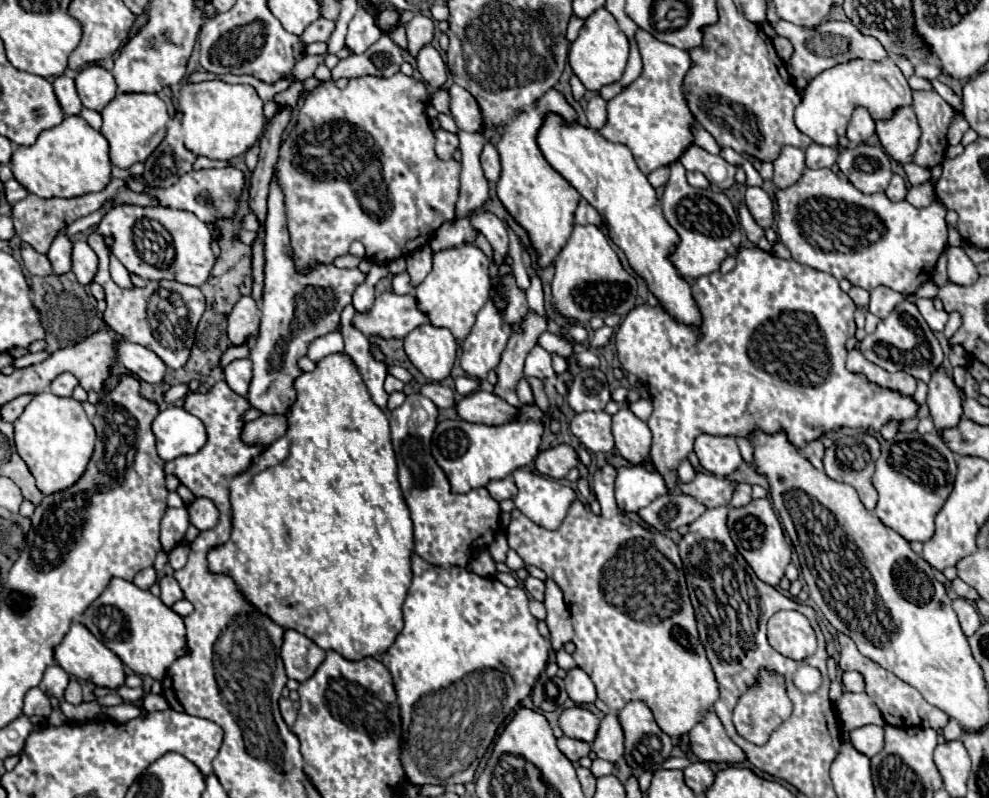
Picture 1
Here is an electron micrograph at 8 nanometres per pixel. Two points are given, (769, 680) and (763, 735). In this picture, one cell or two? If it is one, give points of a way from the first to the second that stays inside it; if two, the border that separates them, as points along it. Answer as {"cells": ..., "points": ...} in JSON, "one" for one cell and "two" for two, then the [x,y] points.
{"cells":"one","points":[[759,732]]}

